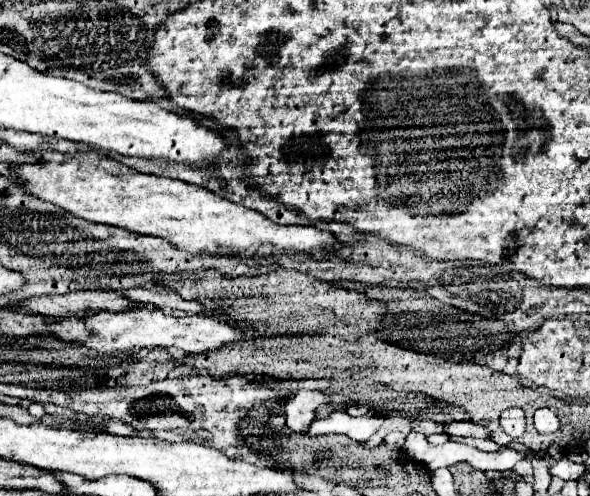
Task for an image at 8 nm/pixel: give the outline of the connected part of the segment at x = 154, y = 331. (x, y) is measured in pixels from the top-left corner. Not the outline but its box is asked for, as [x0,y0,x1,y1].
[50,308,248,354]

